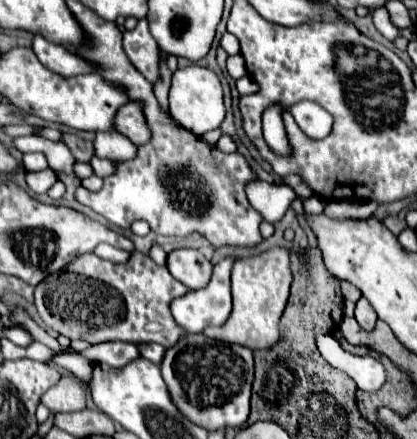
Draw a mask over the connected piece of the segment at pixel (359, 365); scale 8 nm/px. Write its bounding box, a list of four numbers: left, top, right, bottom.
[316,334,386,392]

